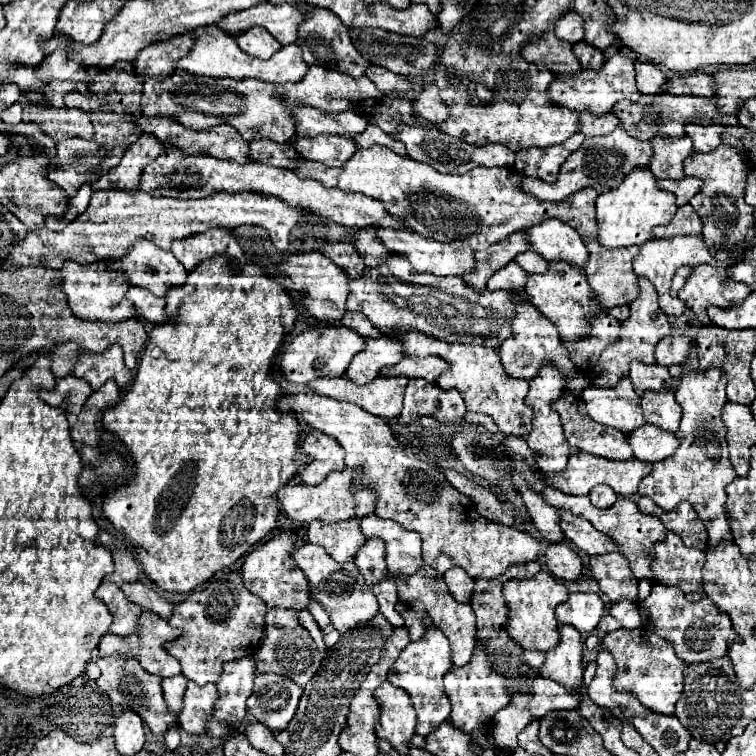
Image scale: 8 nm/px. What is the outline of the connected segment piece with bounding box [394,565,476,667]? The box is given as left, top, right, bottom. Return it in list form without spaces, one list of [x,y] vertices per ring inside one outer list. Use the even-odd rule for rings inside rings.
[[[422,567],[418,573],[410,575],[410,577],[400,577],[400,575],[394,575],[396,583],[398,583],[398,599],[408,603],[410,607],[402,613],[404,617],[404,625],[408,627],[410,631],[410,637],[412,641],[414,639],[420,639],[422,633],[424,633],[424,611],[428,611],[432,623],[444,631],[444,635],[450,639],[452,643],[452,663],[456,667],[460,665],[466,665],[472,657],[472,651],[476,647],[476,641],[474,641],[474,635],[476,635],[476,617],[474,617],[474,611],[470,607],[470,603],[458,603],[456,599],[452,599],[444,579],[440,573],[436,573],[436,569],[432,567]]]

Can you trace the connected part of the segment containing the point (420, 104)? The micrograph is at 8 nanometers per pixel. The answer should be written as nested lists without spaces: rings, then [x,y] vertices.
[[[426,85],[420,95],[416,95],[416,101],[412,101],[414,111],[418,113],[418,119],[430,125],[444,123],[448,119],[448,105],[438,97],[436,85]]]

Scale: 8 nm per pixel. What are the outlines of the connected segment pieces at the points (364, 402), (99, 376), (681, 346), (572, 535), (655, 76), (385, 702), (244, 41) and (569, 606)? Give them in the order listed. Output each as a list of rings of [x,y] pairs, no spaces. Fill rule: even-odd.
[[[340,375],[336,379],[314,379],[310,387],[318,395],[328,395],[332,399],[354,403],[368,413],[380,415],[382,419],[392,419],[400,415],[402,411],[402,397],[404,387],[410,383],[410,379],[404,377],[376,377],[372,383],[358,385],[346,375]]]
[[[112,345],[104,353],[84,351],[80,361],[74,365],[74,375],[90,383],[92,389],[100,389],[108,379],[116,381],[116,385],[122,389],[132,379],[132,373],[122,361],[122,349],[118,345]]]
[[[688,335],[678,337],[664,337],[656,347],[656,359],[660,365],[680,365],[688,359],[690,349],[694,347],[692,339]]]
[[[570,511],[560,513],[560,527],[568,539],[578,545],[578,549],[592,555],[604,555],[612,551],[620,551],[620,545],[604,535],[602,531],[596,531],[584,517],[576,517]]]
[[[636,61],[636,85],[642,93],[662,93],[668,77],[652,63]]]
[[[382,683],[376,689],[376,699],[382,705],[382,715],[376,723],[378,739],[388,741],[396,751],[410,751],[417,723],[412,699],[392,683]]]
[[[254,27],[252,31],[244,31],[244,35],[236,35],[236,43],[242,51],[260,59],[270,59],[280,49],[280,43],[276,43],[264,27]]]
[[[570,593],[568,601],[556,607],[558,623],[568,623],[582,633],[590,633],[606,613],[606,605],[596,593]]]

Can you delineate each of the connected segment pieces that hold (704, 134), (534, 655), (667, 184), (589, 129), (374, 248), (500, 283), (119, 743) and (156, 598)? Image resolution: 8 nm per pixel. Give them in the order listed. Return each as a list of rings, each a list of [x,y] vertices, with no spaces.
[[[688,123],[688,127],[686,127],[686,133],[688,133],[688,137],[692,137],[694,149],[698,153],[708,153],[708,151],[716,149],[720,145],[722,131],[724,131],[724,125],[702,127],[702,125],[696,125],[696,123]]]
[[[524,651],[524,661],[532,667],[532,669],[540,669],[540,665],[544,663],[546,655],[540,651]]]
[[[684,177],[680,181],[662,179],[662,181],[658,181],[658,187],[666,189],[666,191],[672,191],[676,195],[676,205],[682,207],[692,199],[692,195],[696,195],[696,191],[700,191],[702,183],[696,177]]]
[[[584,111],[584,113],[580,113],[580,123],[582,123],[580,131],[586,137],[608,135],[614,127],[620,125],[620,121],[616,119],[616,115],[612,115],[612,111],[604,113],[604,115],[592,115],[592,111]]]
[[[366,227],[356,235],[354,241],[358,253],[364,257],[364,263],[370,267],[376,267],[376,263],[380,263],[380,259],[388,259],[388,249],[384,247],[384,243],[380,243],[380,239],[376,237],[376,229],[374,227]]]
[[[508,263],[506,267],[502,267],[500,271],[496,271],[490,279],[488,279],[488,289],[496,291],[496,289],[508,289],[508,291],[524,291],[524,283],[528,281],[528,273],[524,273],[524,269],[520,269],[516,263]]]
[[[124,711],[116,719],[114,739],[116,739],[116,749],[120,755],[136,755],[144,747],[144,741],[146,741],[140,715],[132,711]]]
[[[142,581],[124,583],[124,585],[122,585],[122,591],[124,591],[124,595],[126,595],[132,603],[140,605],[142,609],[154,611],[154,613],[158,613],[158,615],[164,617],[164,619],[170,619],[170,615],[172,615],[172,611],[174,611],[174,605],[172,605],[170,601],[162,599],[150,585],[146,585],[146,583],[142,583]]]

